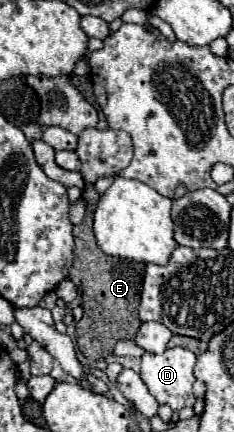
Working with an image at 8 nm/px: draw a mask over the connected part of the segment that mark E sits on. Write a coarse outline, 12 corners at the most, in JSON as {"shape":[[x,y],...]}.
{"shape":[[82,191],[70,279],[82,291],[76,343],[88,361],[134,339],[144,265],[98,249],[98,193]]}

